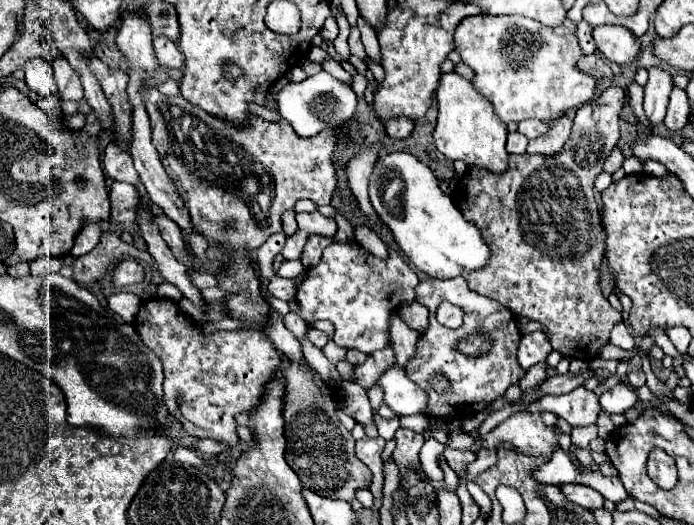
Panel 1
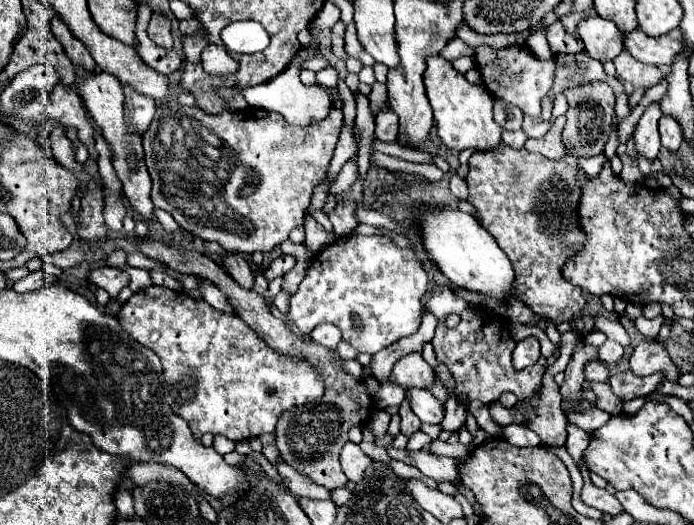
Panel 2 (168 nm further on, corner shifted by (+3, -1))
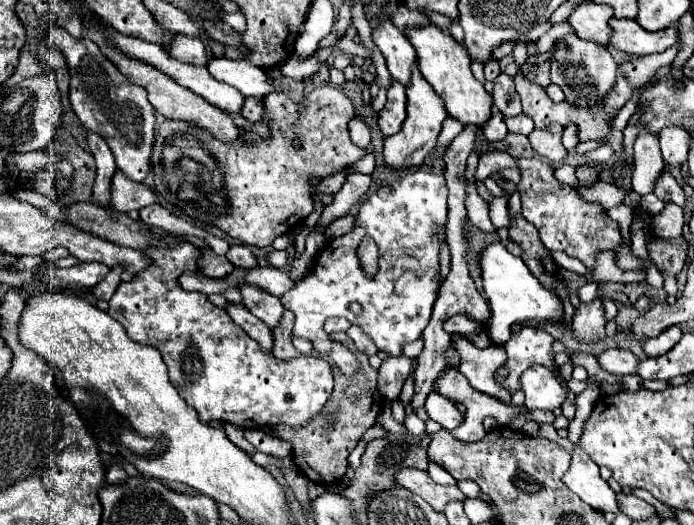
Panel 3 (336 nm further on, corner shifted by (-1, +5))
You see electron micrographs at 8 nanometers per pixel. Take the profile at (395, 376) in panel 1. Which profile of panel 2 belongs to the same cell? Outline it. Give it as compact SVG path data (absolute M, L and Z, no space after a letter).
M409 389L409 399L411 399L411 409L413 413L423 421L423 423L433 423L439 425L445 417L445 407L443 403L429 391L423 389Z

